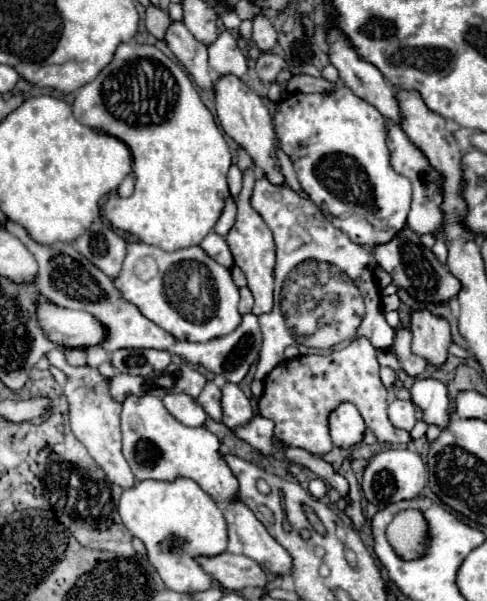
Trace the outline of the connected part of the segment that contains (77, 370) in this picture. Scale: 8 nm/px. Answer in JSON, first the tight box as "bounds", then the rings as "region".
{"bounds":[48,349,136,489],"region":[[[62,349],[48,351],[48,363],[52,367],[62,369],[68,375],[68,383],[64,385],[64,393],[70,403],[70,427],[76,439],[88,449],[90,457],[104,469],[106,477],[120,485],[122,489],[130,489],[136,485],[136,479],[122,455],[122,433],[120,433],[120,411],[122,405],[116,403],[108,393],[108,379],[92,367],[72,367],[66,363]]]}

